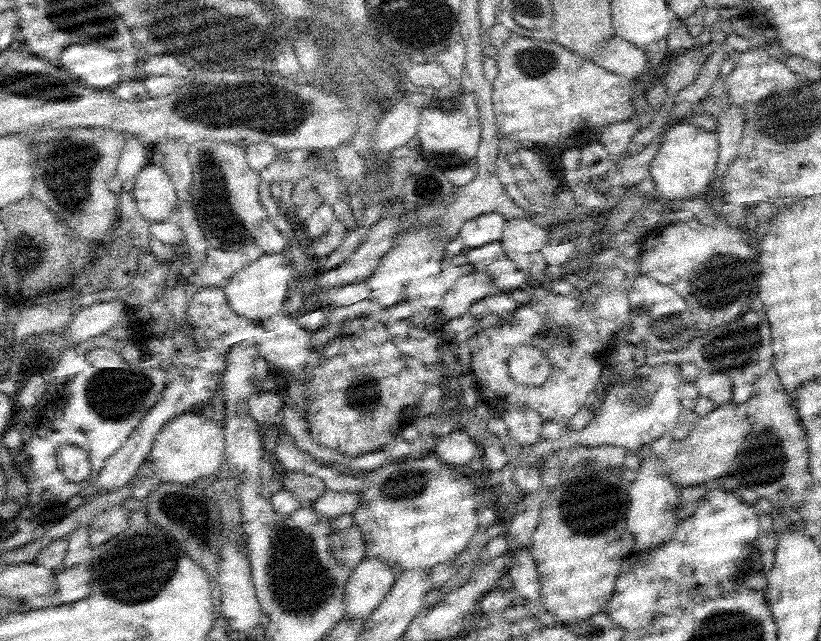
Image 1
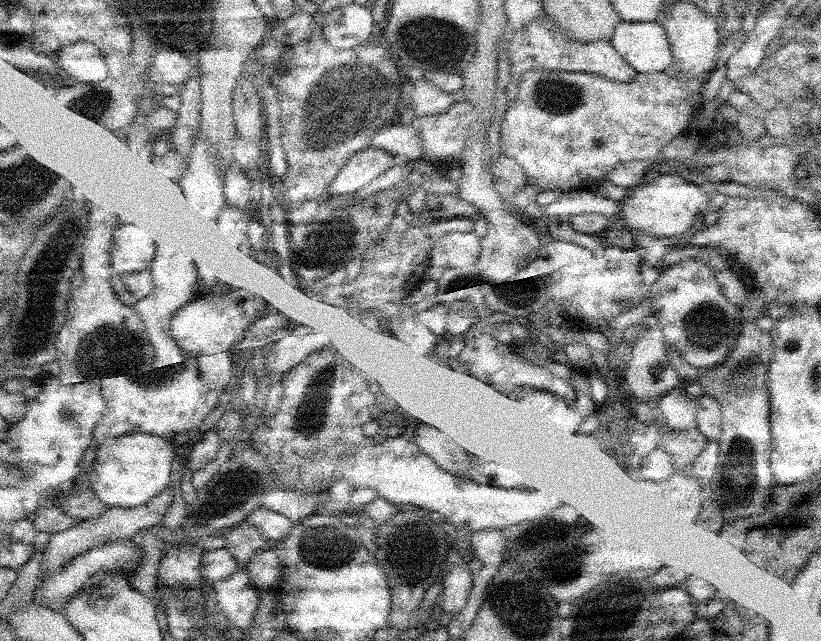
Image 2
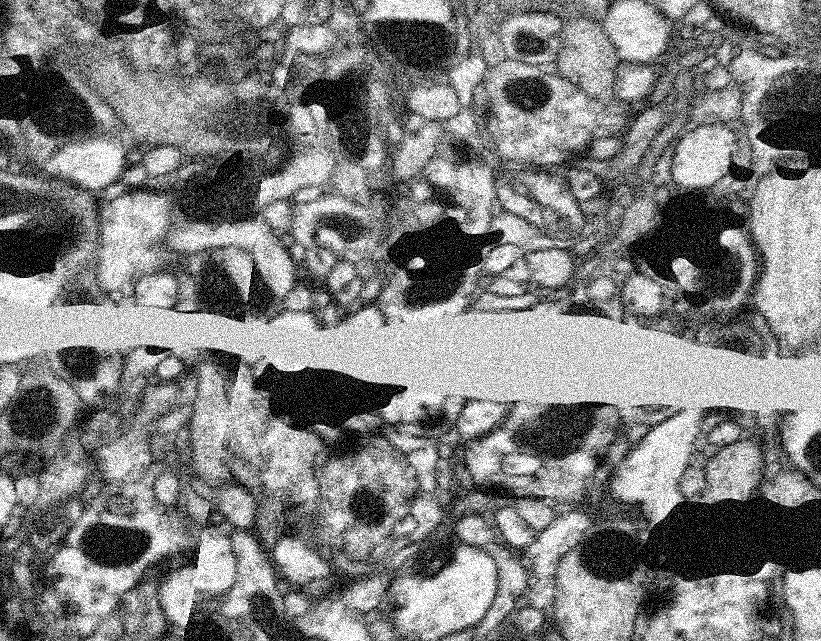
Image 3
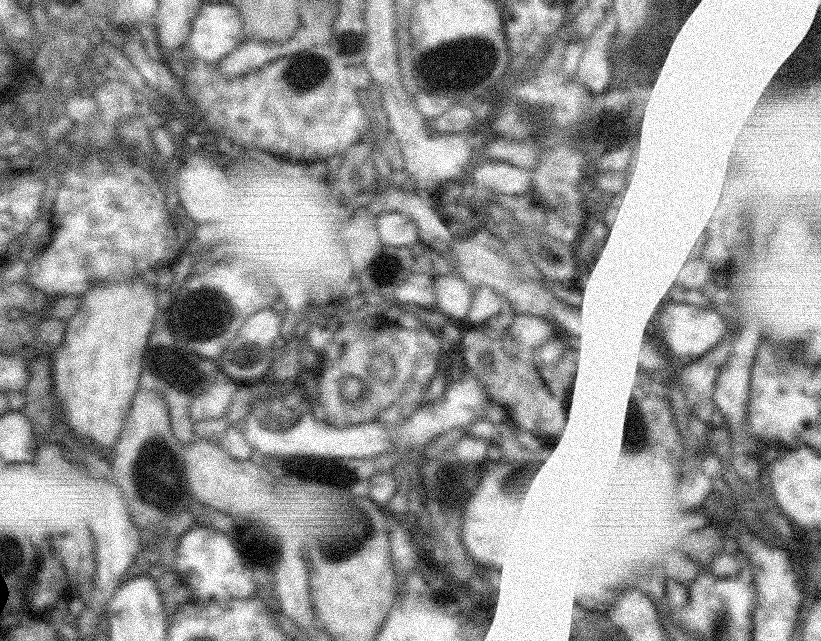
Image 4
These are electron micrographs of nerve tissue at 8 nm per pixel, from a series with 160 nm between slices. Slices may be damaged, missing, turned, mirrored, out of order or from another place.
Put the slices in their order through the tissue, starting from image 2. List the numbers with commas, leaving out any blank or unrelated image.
2, 4, 1, 3

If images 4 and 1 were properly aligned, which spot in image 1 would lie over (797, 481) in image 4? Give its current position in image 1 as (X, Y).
(194, 440)

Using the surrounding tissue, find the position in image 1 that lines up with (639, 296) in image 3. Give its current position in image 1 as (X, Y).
(643, 291)

